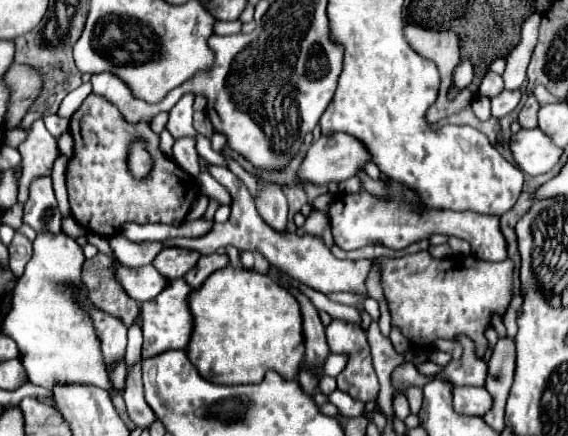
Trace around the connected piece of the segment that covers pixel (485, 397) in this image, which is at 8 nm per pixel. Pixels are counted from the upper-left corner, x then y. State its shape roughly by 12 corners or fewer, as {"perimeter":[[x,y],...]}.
{"perimeter":[[455,387],[453,409],[485,415],[491,395],[485,387]]}

